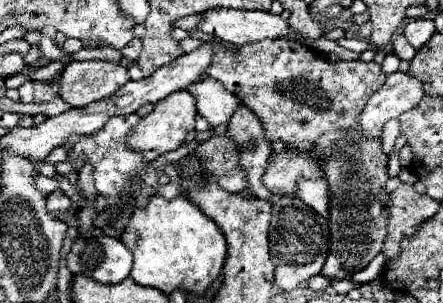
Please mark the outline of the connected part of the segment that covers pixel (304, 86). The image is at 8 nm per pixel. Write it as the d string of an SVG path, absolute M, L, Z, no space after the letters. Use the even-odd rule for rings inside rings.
M264 40L256 44L244 44L240 48L216 48L212 66L200 76L206 78L212 76L220 80L232 94L236 94L244 106L248 106L258 120L264 126L264 134L268 142L282 140L284 146L300 146L300 150L308 150L308 146L316 146L316 154L320 154L320 166L324 166L324 182L330 186L330 252L326 258L326 264L322 268L322 274L326 278L350 278L354 270L362 270L370 264L370 260L382 250L384 238L386 238L386 224L388 224L388 192L384 190L386 182L390 180L388 176L388 156L382 150L382 140L372 140L372 142L360 142L360 146L348 146L346 136L356 124L356 116L360 110L364 110L364 102L384 84L384 72L380 64L374 60L370 62L330 62L324 54L302 46L298 42L288 42L288 40ZM350 224L354 226L354 232L362 232L356 238L350 238Z

